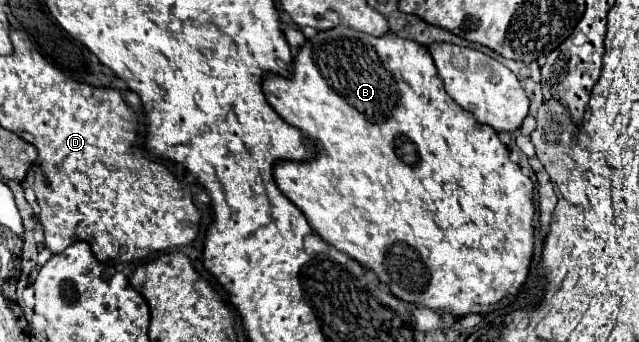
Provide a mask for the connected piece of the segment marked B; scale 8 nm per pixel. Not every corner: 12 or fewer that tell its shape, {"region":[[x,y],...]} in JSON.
{"region":[[320,30],[278,188],[396,298],[512,302],[534,184],[426,46]]}

